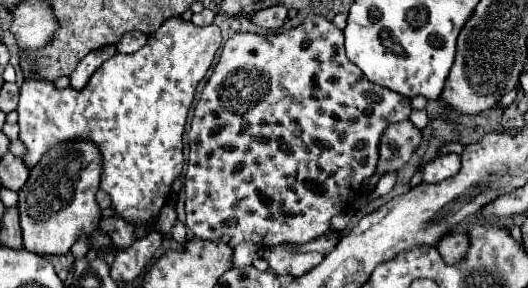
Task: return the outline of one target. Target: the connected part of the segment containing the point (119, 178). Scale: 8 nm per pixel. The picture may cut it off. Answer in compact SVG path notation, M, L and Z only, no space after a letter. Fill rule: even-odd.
M169 18L167 22L163 22L163 26L149 36L149 42L133 52L133 54L115 54L113 58L107 60L107 66L101 66L97 72L95 72L95 82L87 82L87 86L83 90L73 90L73 88L63 88L63 90L57 90L51 82L45 82L45 80L25 80L25 84L21 86L21 96L19 96L19 106L17 106L17 114L19 114L19 128L21 128L21 134L19 138L23 140L23 144L27 146L27 154L23 158L25 166L33 168L41 154L45 154L45 150L53 148L55 144L59 142L67 142L67 140L73 140L73 138L91 138L99 148L101 148L101 154L103 154L103 176L101 176L101 190L105 190L111 200L113 200L113 210L115 210L115 216L119 218L125 218L127 222L133 222L135 226L143 224L143 222L151 222L153 216L163 208L163 204L167 202L167 196L171 192L171 184L179 178L181 170L183 170L183 130L185 130L185 120L187 120L187 112L191 108L191 102L195 98L195 88L197 84L201 82L201 78L207 74L213 58L215 58L215 52L219 50L221 46L221 30L215 26L215 24L209 24L209 26L195 26L193 22L185 22L181 18Z

